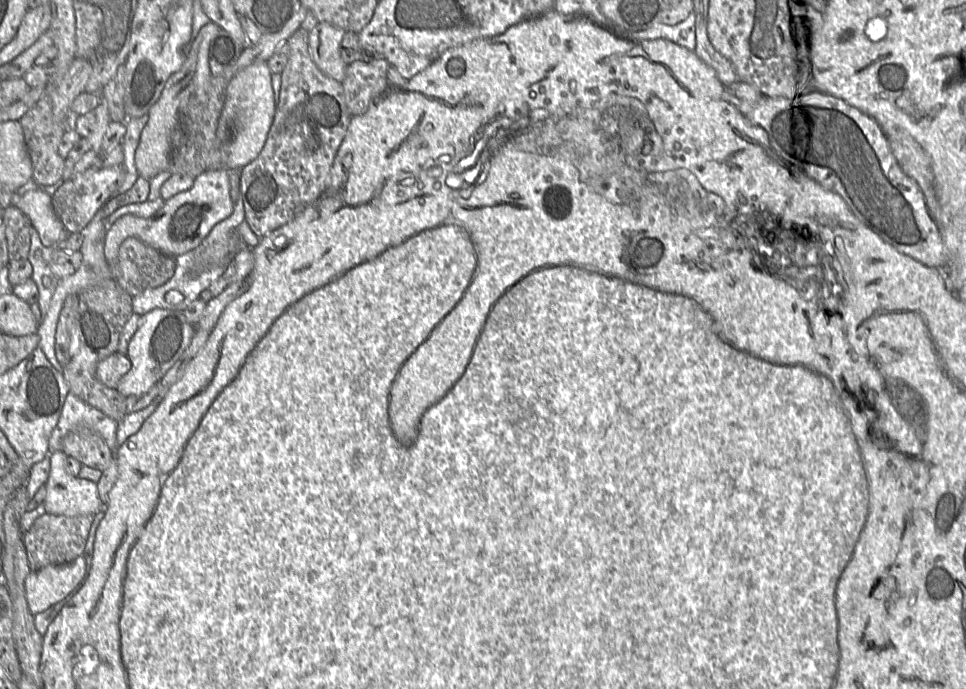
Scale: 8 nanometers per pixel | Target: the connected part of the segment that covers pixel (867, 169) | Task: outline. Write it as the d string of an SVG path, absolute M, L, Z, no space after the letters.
M819 95L819 96L797 96L797 97L760 97L758 102L744 113L747 118L753 124L761 127L768 136L768 141L771 149L787 164L797 166L819 185L828 191L832 191L839 195L848 205L853 214L868 228L875 232L883 241L889 243L897 251L905 254L921 264L942 269L945 267L947 253L942 241L940 231L936 223L932 220L929 211L926 206L924 195L917 184L912 178L904 173L900 165L898 164L895 156L892 153L887 137L883 133L878 122L867 114L861 112L859 109L850 106L841 98L835 95Z

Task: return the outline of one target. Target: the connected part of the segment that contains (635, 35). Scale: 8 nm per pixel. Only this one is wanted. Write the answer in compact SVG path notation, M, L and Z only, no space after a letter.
M693 11L686 19L675 25L655 24L639 31L615 31L629 39L667 39L691 51L695 50L695 14Z

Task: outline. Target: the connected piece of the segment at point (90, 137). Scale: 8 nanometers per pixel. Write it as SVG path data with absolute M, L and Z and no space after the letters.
M102 101L93 110L73 116L73 128L83 138L86 138L91 149L102 152L101 143L111 119L106 103Z

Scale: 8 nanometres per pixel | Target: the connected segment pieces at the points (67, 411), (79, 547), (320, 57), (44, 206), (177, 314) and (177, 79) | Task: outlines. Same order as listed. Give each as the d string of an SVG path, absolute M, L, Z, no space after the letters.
M71 391L66 396L57 425L48 442L48 456L61 451L65 435L75 427L86 427L100 434L112 450L116 450L118 422L78 398Z
M45 513L38 517L29 530L23 534L30 570L37 571L49 565L70 563L84 555L94 515L65 516Z
M319 22L309 32L309 49L312 59L321 72L342 82L346 64L340 55L341 41L346 31L325 22Z
M42 189L28 191L20 197L14 194L12 205L30 219L45 247L55 245L66 238L64 226L53 210L51 196Z
M156 308L141 316L138 329L128 345L127 356L131 361L131 369L119 381L116 390L125 397L139 396L159 383L167 371L178 361L189 346L196 327L190 324L182 311Z
M214 22L202 27L197 38L191 44L182 68L169 77L160 97L149 109L147 113L148 121L142 130L135 151L135 166L140 176L150 180L168 169L171 154L171 136L178 123L180 104L211 79L209 66L210 44L221 30L222 28Z

